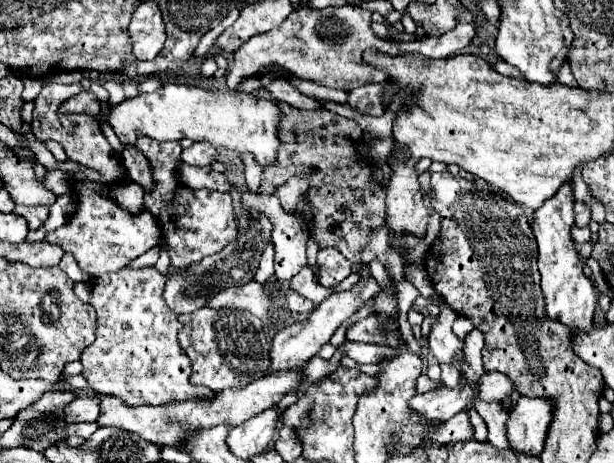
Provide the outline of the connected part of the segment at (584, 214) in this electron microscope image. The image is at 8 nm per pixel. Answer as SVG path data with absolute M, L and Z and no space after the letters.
M575 203L575 225L577 227L587 227L591 221L591 213L583 203Z

